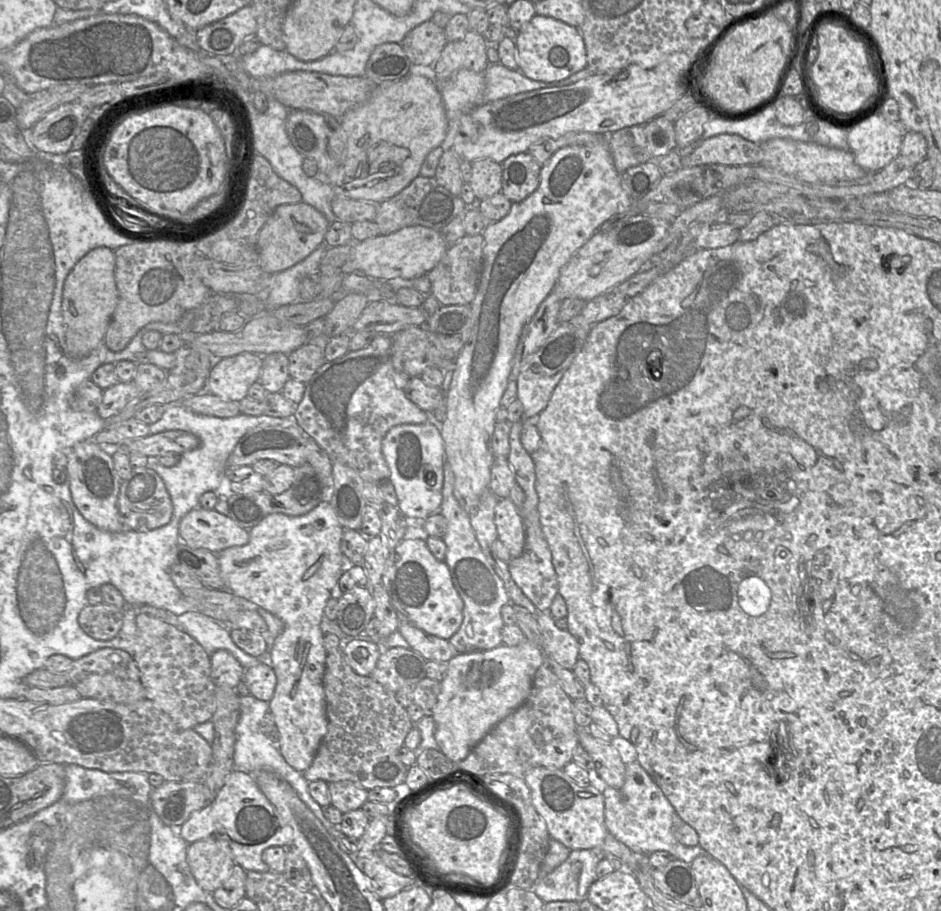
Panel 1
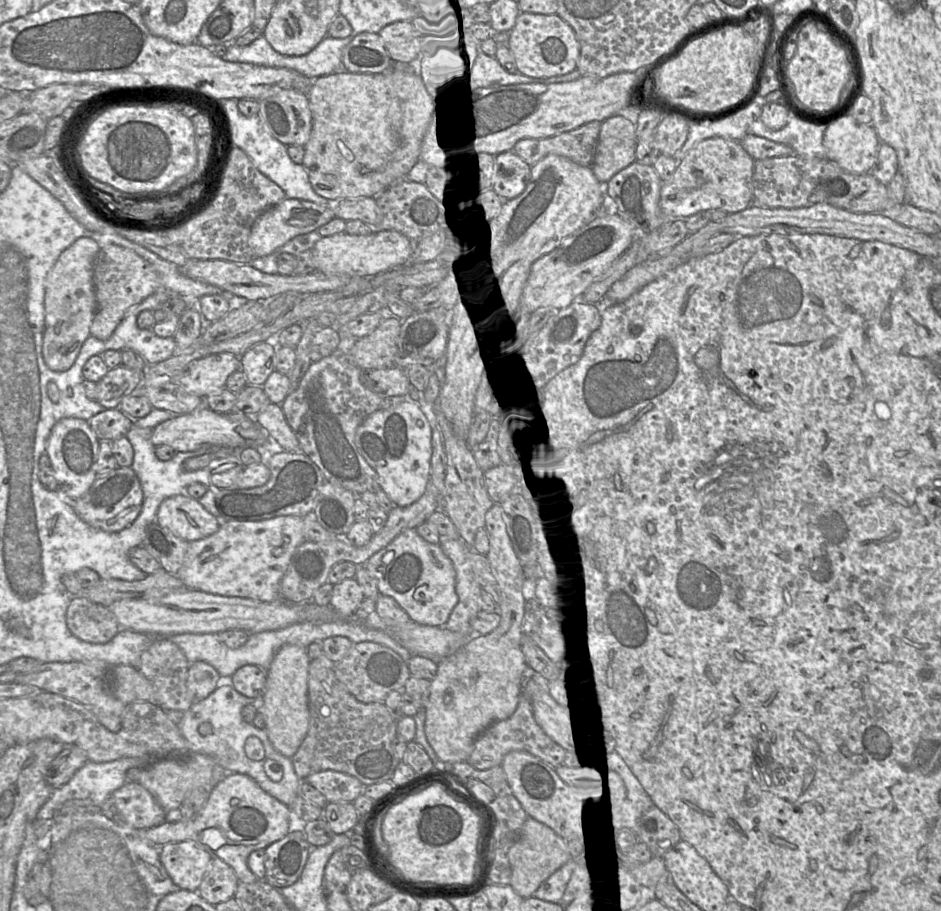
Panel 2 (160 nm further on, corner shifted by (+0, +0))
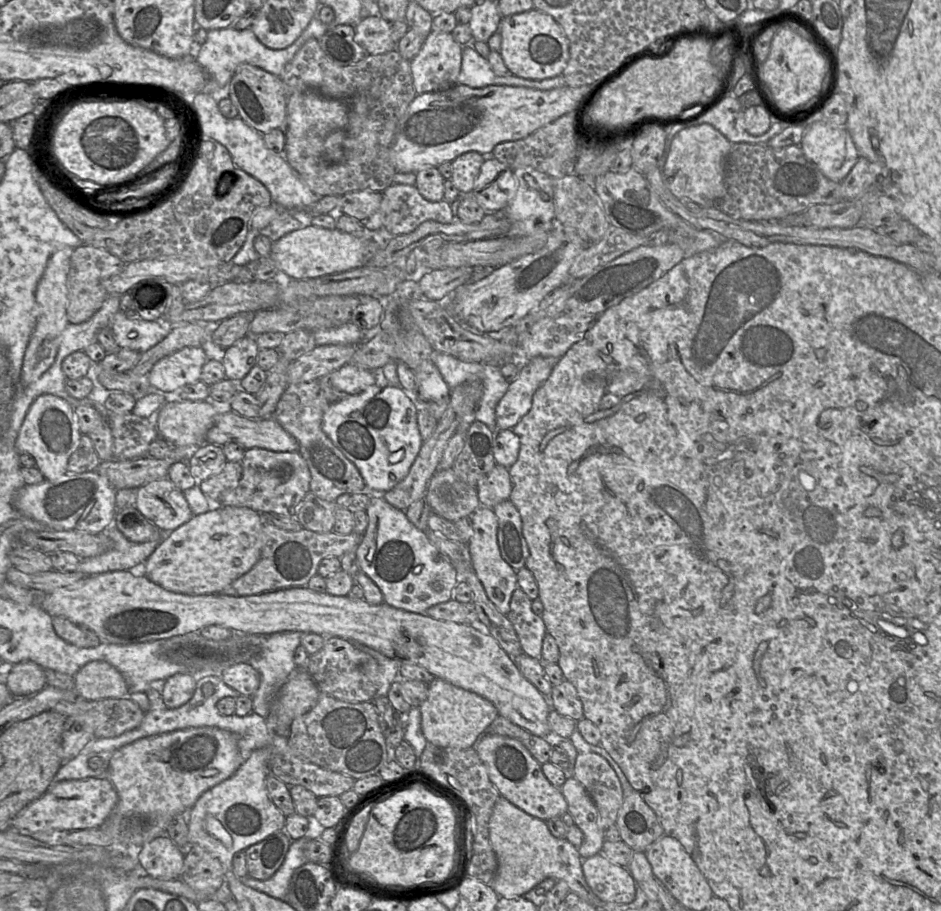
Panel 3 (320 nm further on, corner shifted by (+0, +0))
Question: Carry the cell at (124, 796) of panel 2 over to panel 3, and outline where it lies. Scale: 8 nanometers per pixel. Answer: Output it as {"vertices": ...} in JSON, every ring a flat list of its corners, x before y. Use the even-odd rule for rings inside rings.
{"vertices":[[106,778,54,781,39,798,23,808,13,819,11,828,20,834,53,830,98,829,118,802,112,783]]}

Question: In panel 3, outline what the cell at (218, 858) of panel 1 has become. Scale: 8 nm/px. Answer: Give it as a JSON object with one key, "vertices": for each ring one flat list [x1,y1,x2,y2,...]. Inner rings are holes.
{"vertices":[[161,835,137,848,137,863,140,870,154,878,172,880,181,877,184,854,185,850]]}

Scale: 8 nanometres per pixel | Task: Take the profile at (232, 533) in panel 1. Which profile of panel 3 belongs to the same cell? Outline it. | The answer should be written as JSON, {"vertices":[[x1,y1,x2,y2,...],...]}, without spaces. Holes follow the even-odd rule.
{"vertices":[[168,478,137,488,136,508,163,534,177,529,193,517,183,492]]}

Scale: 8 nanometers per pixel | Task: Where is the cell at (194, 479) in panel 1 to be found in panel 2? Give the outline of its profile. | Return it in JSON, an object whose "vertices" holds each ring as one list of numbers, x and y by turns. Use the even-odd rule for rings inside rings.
{"vertices":[[154,407,146,416,135,420,134,424,125,435,134,451,133,462,130,467,140,481,143,492,143,502,140,514,136,520,131,525,120,531,122,536,126,537,127,535,130,535,130,533,134,535,137,532,140,533,140,531,141,533,145,532,147,525,153,521,156,522,156,514,162,501,175,495,188,494,186,491,187,487,192,483,200,482,206,487,212,485,207,469,203,468,195,471,187,471,183,468,183,462,190,457,212,454,220,448,200,448,194,451,176,452,175,456,167,461,158,459,155,454,155,446,151,442,152,429,159,423,178,415,178,413]]}

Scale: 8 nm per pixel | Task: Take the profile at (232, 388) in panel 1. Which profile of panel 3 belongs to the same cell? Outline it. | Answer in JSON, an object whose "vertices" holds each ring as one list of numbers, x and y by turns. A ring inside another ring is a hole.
{"vertices":[[184,347,154,364,147,377,154,388,165,392,174,392,178,388,201,381,201,372,209,357,202,347]]}

